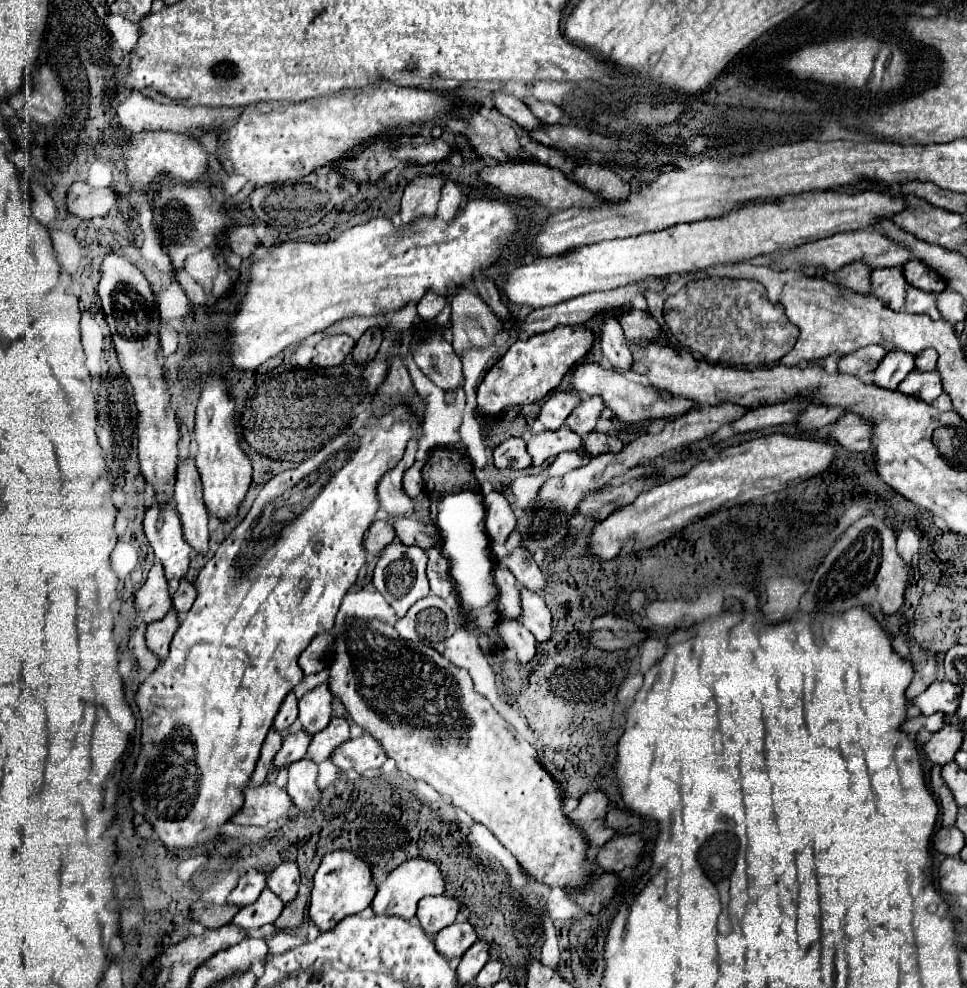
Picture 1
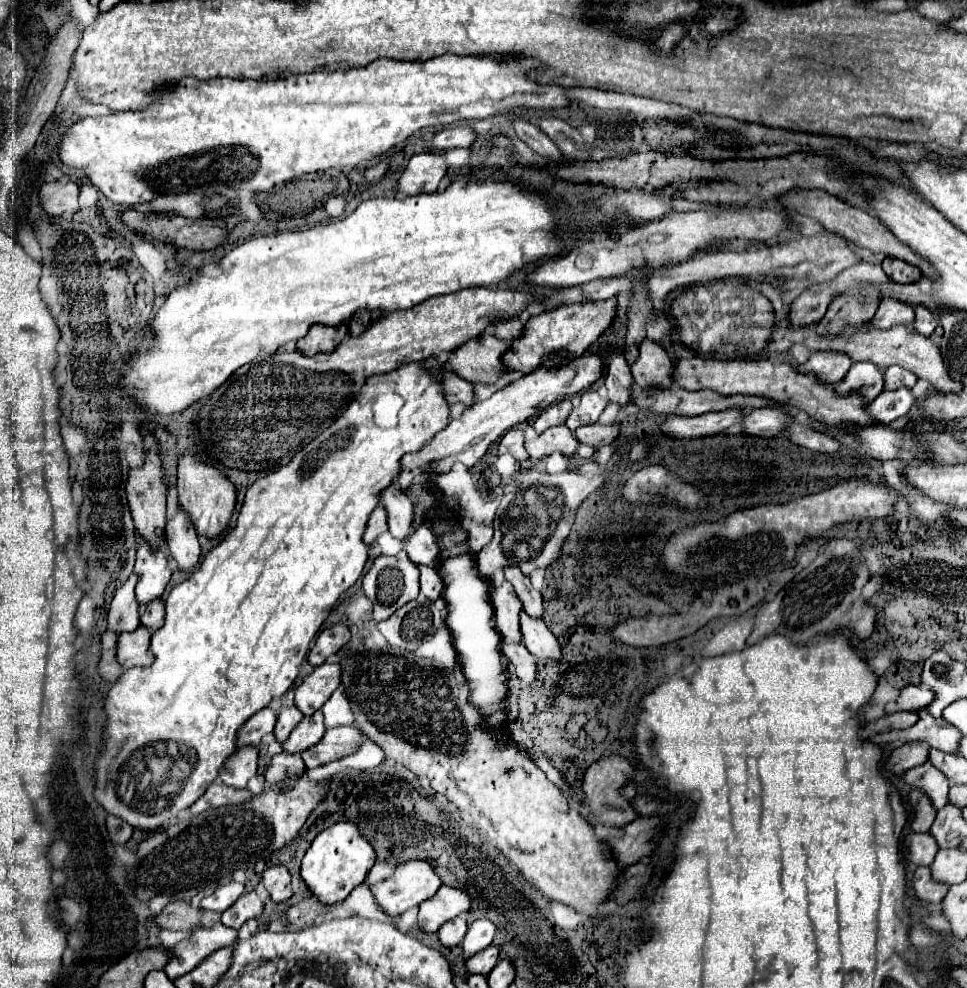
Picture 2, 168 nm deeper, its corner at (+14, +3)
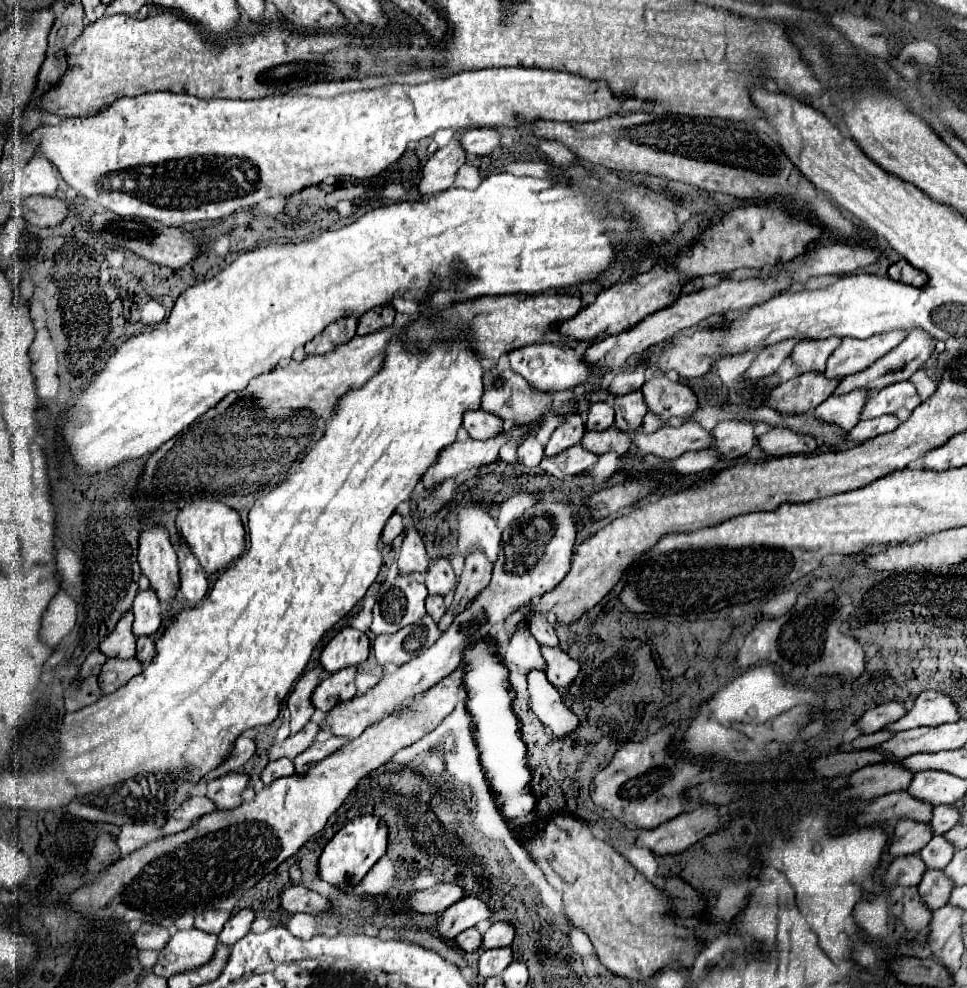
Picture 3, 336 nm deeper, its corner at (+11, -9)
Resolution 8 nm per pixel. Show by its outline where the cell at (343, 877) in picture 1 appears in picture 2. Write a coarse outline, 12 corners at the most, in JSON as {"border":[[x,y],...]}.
{"border":[[356,824],[322,830],[302,860],[312,894],[344,900],[376,860]]}

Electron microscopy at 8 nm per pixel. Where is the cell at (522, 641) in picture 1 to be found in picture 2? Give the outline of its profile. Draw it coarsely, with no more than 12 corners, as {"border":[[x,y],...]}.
{"border":[[504,644],[502,654],[516,676],[532,686],[536,658],[524,644]]}

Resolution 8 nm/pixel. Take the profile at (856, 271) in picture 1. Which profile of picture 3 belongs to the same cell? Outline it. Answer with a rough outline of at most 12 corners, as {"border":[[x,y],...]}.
{"border":[[799,340],[765,346],[745,372],[745,380],[773,374]]}

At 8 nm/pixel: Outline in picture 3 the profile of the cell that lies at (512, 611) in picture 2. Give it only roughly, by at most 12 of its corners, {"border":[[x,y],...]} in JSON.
{"border":[[527,624],[501,646],[503,660],[521,674],[545,666]]}

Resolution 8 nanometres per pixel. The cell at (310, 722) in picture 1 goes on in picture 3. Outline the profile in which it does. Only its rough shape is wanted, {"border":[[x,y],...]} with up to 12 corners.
{"border":[[343,668],[323,680],[311,702],[317,710],[355,696],[355,668]]}

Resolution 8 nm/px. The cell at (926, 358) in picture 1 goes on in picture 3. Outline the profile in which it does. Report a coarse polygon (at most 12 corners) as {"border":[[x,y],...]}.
{"border":[[911,380],[869,396],[863,420],[915,410],[921,398]]}

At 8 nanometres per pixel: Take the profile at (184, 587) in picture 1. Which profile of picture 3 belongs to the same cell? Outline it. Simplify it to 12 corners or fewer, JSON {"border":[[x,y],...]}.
{"border":[[139,636],[137,658],[149,664],[155,656],[153,636]]}

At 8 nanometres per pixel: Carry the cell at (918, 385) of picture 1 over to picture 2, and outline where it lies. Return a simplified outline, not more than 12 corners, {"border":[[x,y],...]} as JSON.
{"border":[[908,388],[882,392],[870,404],[876,424],[906,416],[916,400]]}

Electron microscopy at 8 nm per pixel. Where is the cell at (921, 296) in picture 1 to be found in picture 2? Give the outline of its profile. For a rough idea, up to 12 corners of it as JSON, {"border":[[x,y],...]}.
{"border":[[882,300],[870,324],[886,330],[912,326],[914,308]]}

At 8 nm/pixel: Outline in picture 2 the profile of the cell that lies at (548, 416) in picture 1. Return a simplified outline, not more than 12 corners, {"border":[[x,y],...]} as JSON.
{"border":[[570,400],[556,402],[534,420],[534,430],[542,434],[550,426],[566,422],[572,410]]}

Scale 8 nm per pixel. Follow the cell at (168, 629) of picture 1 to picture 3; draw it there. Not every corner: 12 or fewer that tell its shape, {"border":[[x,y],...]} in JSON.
{"border":[[135,656],[109,658],[99,676],[103,694],[119,690],[143,668]]}

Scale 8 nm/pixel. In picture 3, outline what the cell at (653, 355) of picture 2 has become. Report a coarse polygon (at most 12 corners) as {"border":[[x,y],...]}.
{"border":[[657,372],[641,386],[651,412],[671,418],[697,410],[697,396]]}

